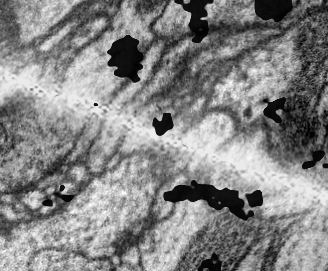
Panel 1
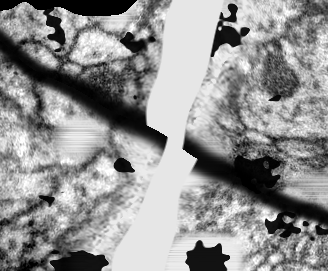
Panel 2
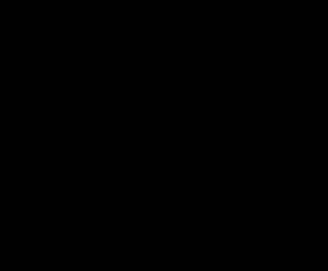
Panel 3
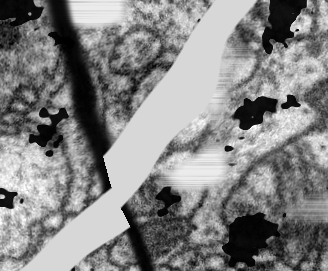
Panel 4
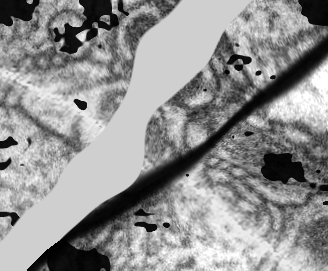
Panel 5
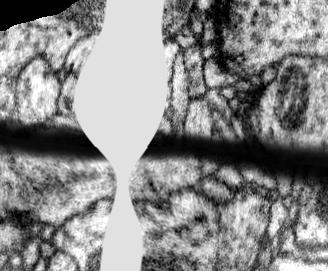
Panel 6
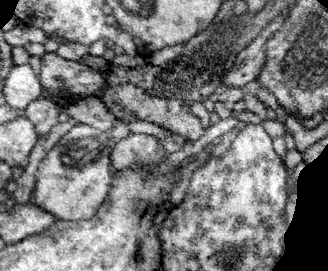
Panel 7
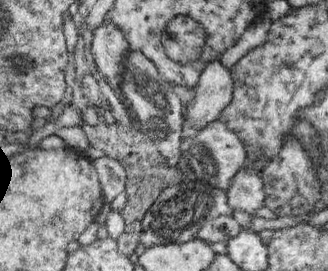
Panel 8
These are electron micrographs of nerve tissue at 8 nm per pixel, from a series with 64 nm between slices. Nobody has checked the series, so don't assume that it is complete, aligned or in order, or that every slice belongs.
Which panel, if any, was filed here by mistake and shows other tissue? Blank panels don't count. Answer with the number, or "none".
1

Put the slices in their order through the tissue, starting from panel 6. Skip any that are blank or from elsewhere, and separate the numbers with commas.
6, 7, 5, 2, 8, 4

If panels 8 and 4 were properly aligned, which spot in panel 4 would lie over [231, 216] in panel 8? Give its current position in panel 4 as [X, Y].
[200, 249]

